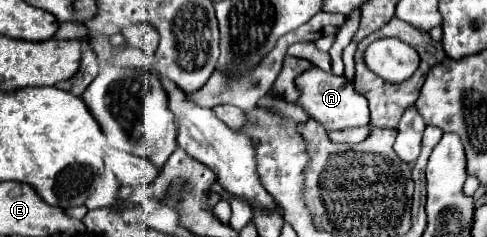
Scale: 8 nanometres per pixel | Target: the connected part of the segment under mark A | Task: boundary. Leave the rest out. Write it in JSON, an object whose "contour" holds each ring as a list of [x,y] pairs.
{"contour":[[[320,67],[310,69],[308,73],[304,73],[304,77],[300,77],[300,107],[314,117],[316,121],[320,121],[328,131],[336,131],[336,129],[350,129],[350,127],[362,127],[362,125],[370,125],[370,113],[368,113],[368,101],[366,97],[362,97],[352,83],[346,77],[336,77],[332,73],[322,71]]]}

